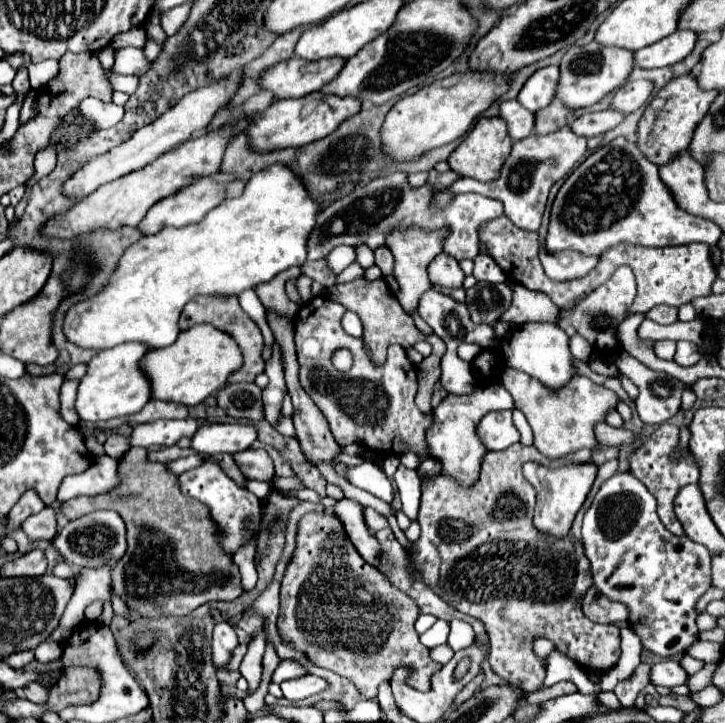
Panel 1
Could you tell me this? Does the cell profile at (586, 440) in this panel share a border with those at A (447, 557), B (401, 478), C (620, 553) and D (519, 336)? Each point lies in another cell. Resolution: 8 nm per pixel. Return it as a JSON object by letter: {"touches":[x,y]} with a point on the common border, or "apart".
{"A":{"touches":[559,456]},"B":"apart","C":"apart","D":{"touches":[538,379]}}

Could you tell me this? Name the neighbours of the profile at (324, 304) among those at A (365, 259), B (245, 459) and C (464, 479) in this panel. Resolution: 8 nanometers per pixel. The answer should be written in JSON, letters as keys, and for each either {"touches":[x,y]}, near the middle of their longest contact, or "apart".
{"A":"apart","B":"apart","C":{"touches":[423,434]}}

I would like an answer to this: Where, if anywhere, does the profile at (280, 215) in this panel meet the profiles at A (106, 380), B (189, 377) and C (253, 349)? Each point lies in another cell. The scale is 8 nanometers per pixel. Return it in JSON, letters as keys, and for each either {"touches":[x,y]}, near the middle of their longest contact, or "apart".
{"A":{"touches":[127,342]},"B":{"touches":[167,344]},"C":{"touches":[193,298]}}

